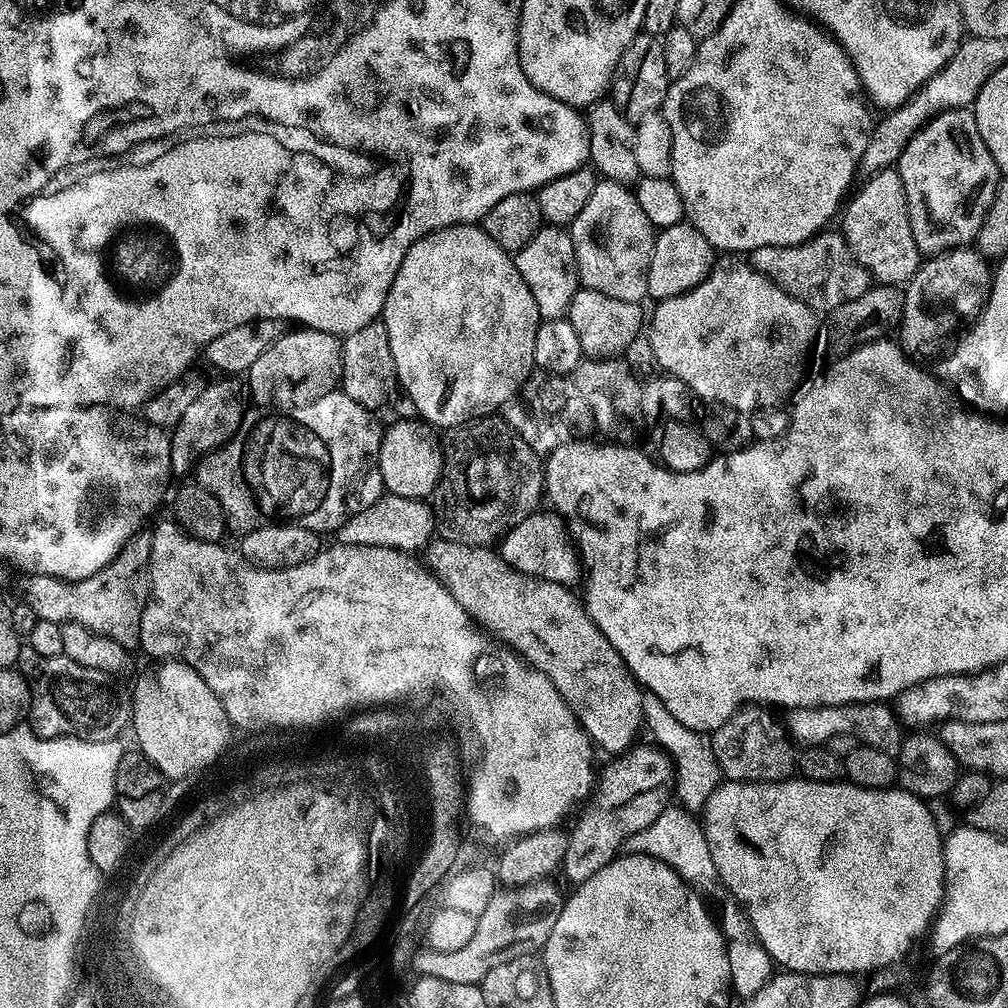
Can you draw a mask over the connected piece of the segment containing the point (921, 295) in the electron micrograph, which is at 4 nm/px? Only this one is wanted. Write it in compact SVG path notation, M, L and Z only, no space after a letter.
M972 246L952 248L949 252L937 252L929 255L902 292L902 307L898 325L900 347L909 354L917 354L916 352L922 351L923 348L938 343L959 320L966 319L965 321L967 321L969 318L975 317L984 307L984 301L988 298L988 289L992 287L993 269L990 264L988 268L988 264L989 261Z

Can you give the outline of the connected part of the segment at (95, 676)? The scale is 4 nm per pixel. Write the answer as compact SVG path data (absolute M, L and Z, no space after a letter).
M27 646L21 647L15 667L30 686L30 727L42 740L53 740L59 736L77 736L90 742L106 742L117 739L121 735L119 732L131 725L132 688L126 686L120 692L119 686L116 685L119 683L110 674L78 666L78 662L74 662L66 655L46 658L38 654L38 650Z

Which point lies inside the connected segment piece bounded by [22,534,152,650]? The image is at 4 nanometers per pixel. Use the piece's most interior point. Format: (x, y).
(112, 602)

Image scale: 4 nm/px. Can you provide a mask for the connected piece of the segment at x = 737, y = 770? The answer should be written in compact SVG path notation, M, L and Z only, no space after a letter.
M745 706L734 713L722 726L718 726L716 732L711 733L714 758L720 767L721 777L725 781L737 780L747 784L773 784L779 780L789 779L798 768L798 748L787 727L776 721L777 713L764 706Z

